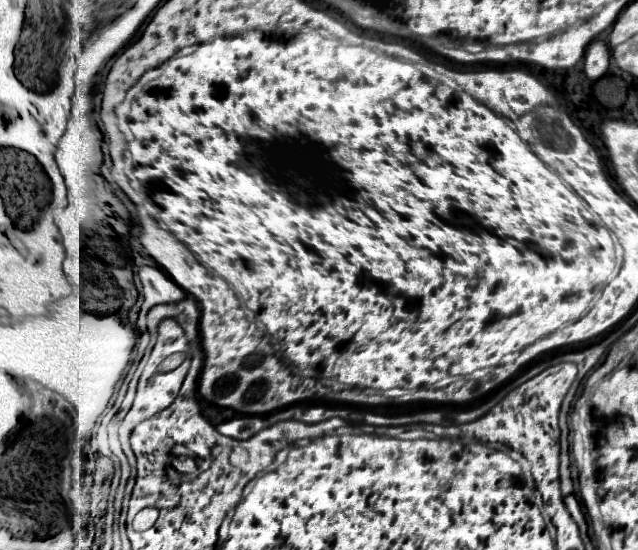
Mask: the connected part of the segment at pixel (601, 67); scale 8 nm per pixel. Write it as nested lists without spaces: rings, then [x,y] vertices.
[[[592,41],[588,45],[584,59],[584,71],[588,79],[600,79],[608,71],[608,65],[610,65],[610,49],[606,41]]]

